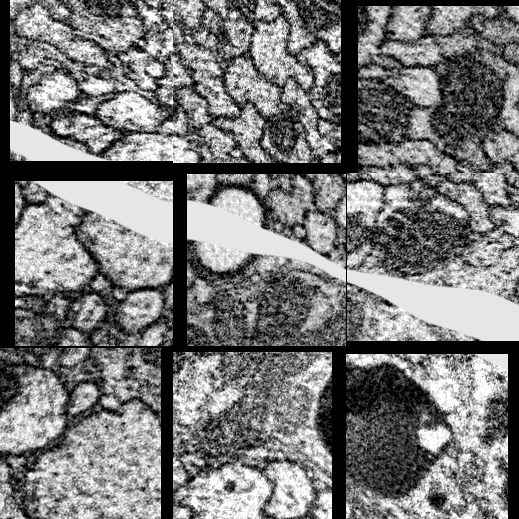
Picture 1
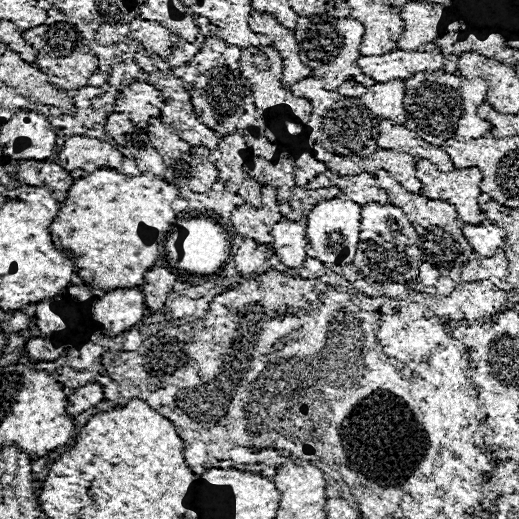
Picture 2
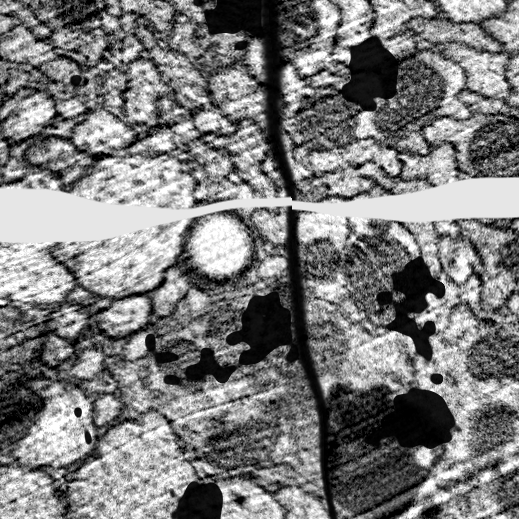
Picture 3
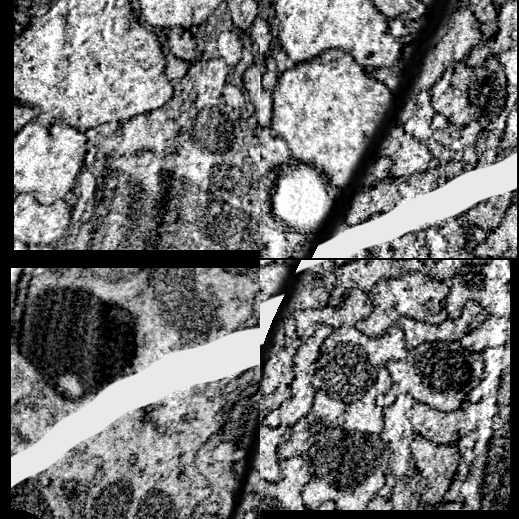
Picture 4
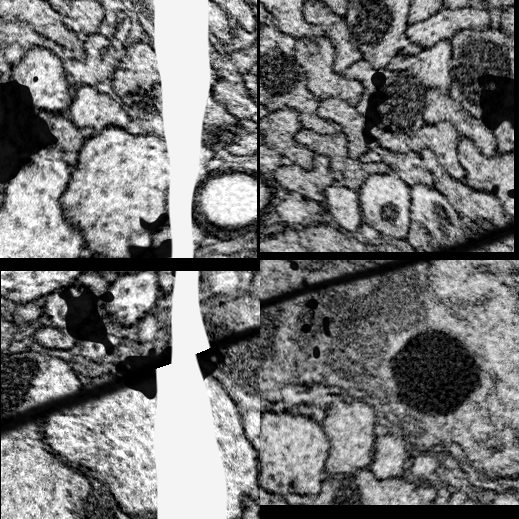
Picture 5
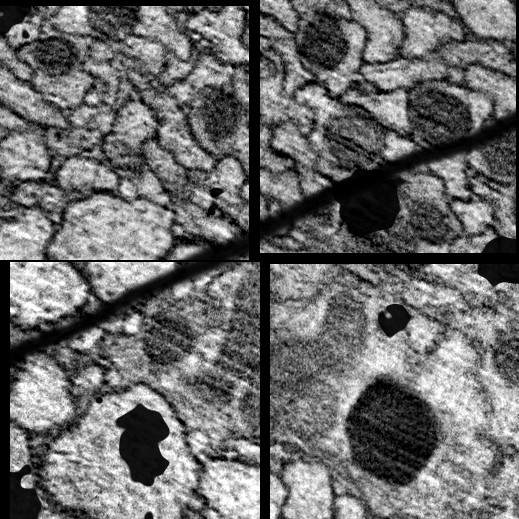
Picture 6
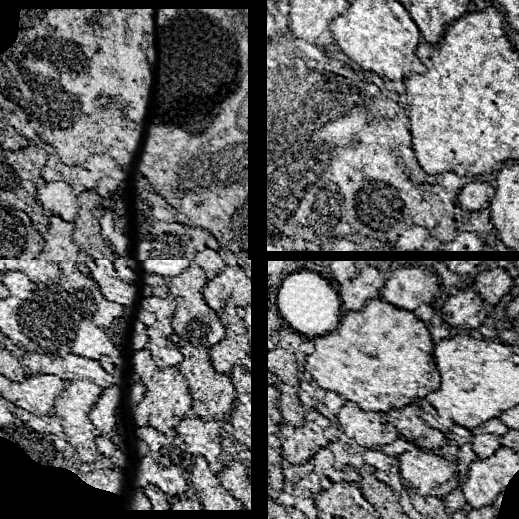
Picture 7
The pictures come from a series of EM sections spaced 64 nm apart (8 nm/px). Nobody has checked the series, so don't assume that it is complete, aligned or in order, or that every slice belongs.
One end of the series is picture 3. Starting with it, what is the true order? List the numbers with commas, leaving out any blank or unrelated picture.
3, 1, 7, 4, 6, 2, 5

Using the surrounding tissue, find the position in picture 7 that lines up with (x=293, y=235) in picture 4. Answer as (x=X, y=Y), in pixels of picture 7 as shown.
(x=275, y=285)

